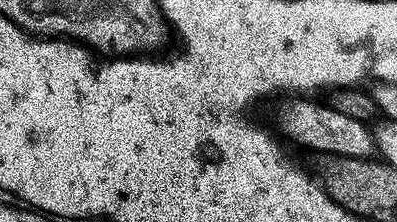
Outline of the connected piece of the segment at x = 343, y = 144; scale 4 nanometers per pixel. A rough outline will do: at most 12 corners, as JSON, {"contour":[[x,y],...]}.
{"contour":[[293,96],[276,130],[321,156],[374,157],[373,131]]}

